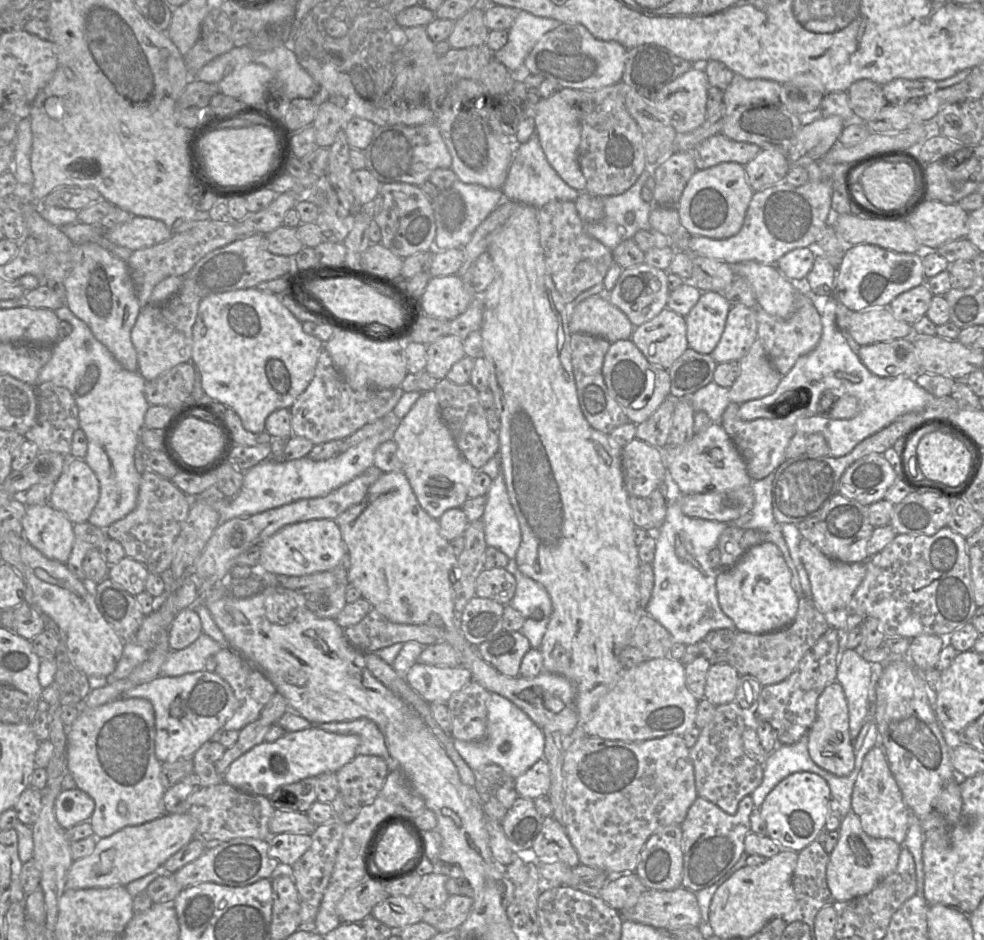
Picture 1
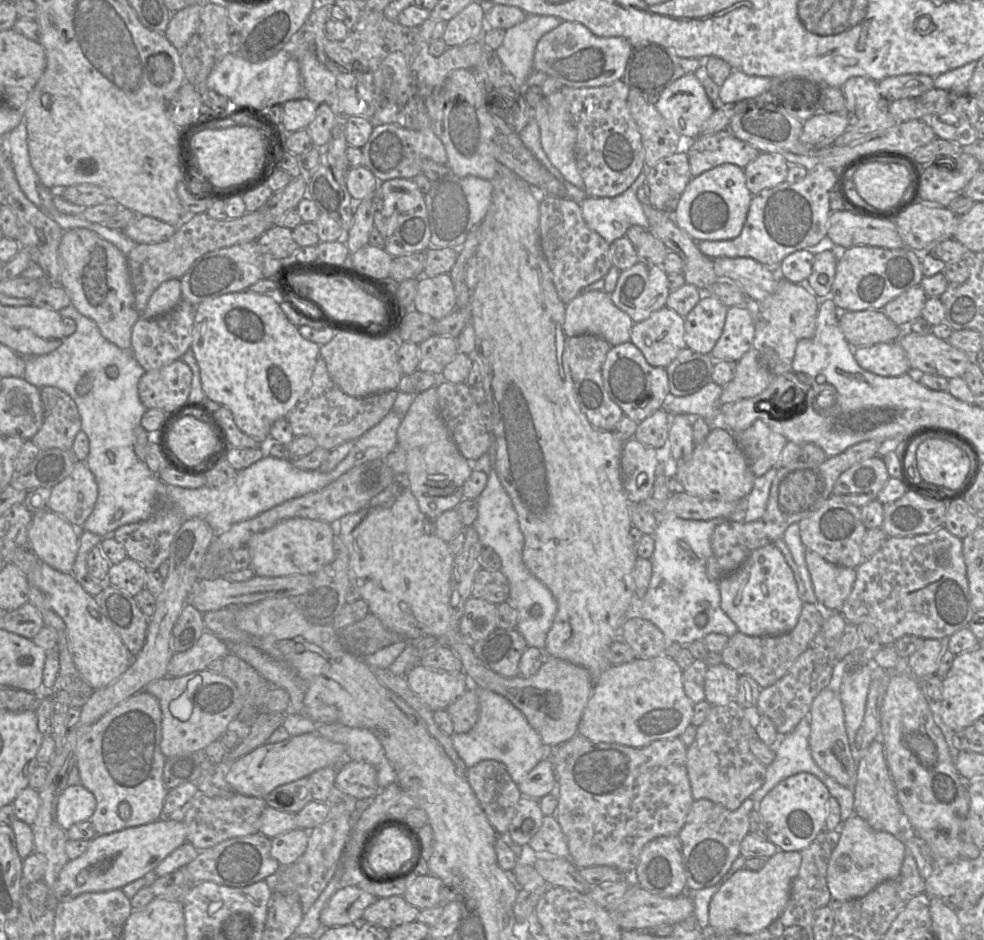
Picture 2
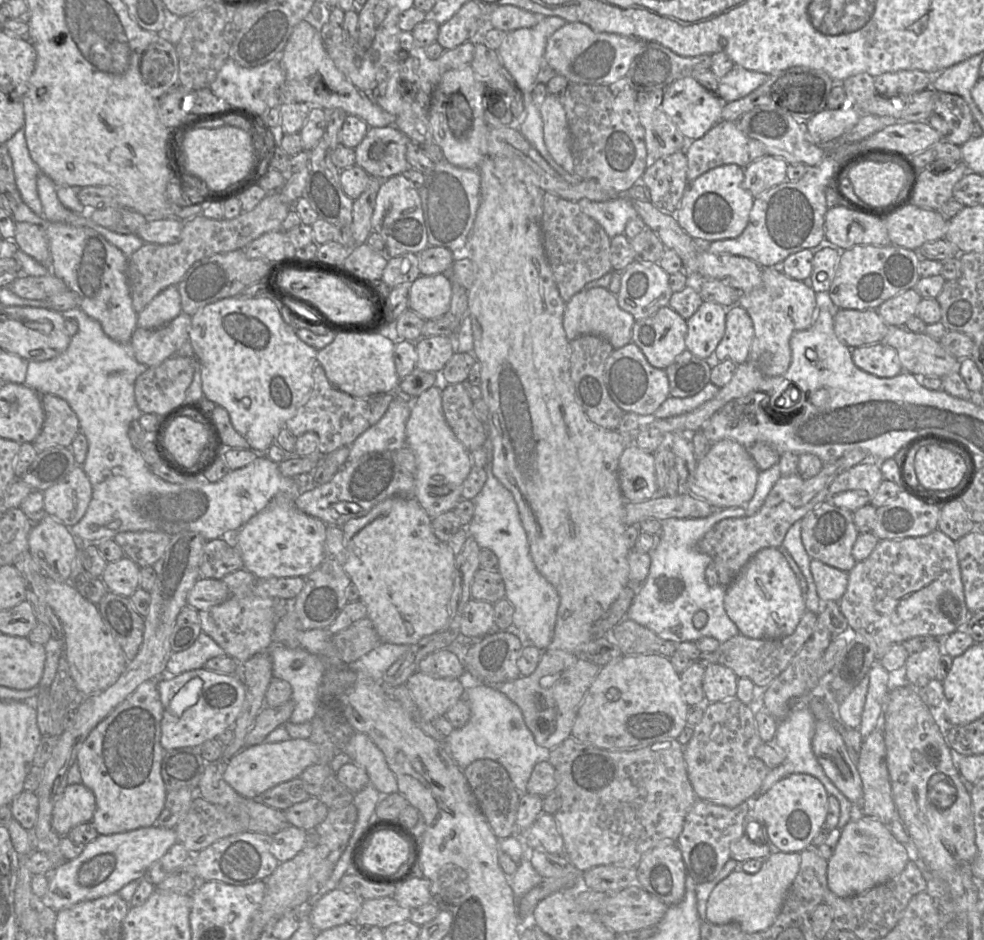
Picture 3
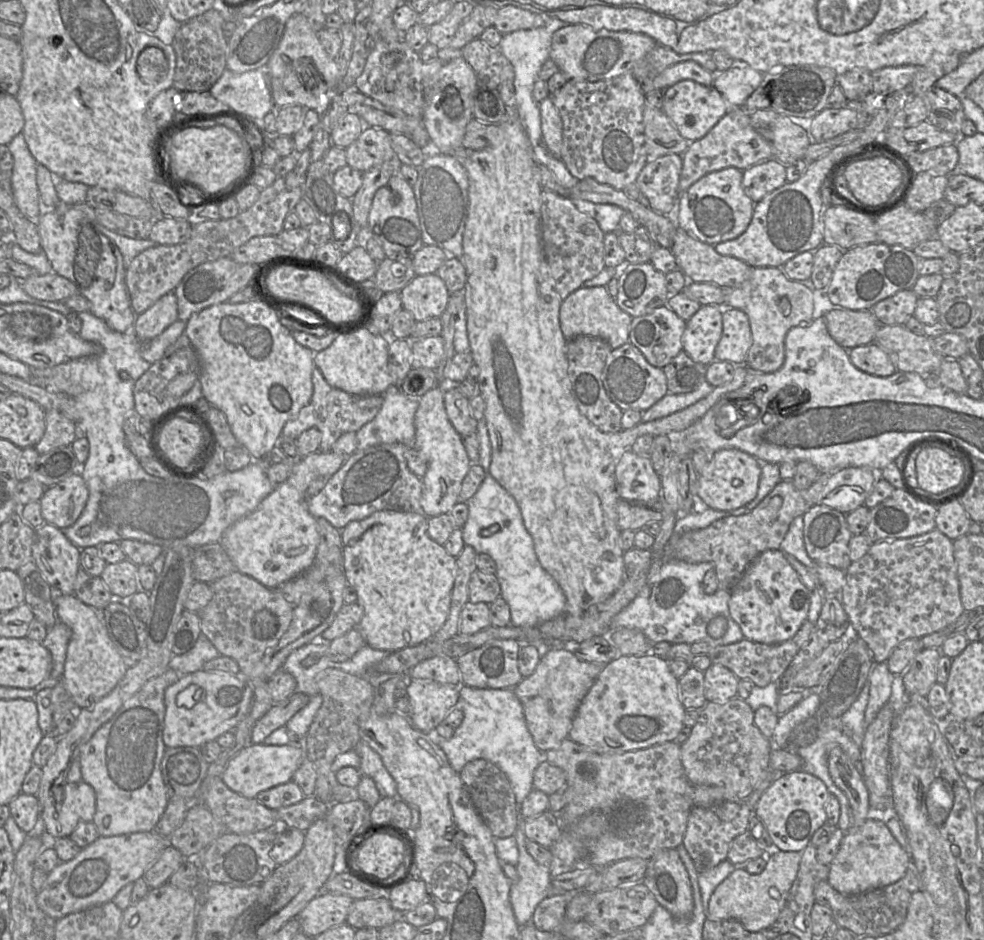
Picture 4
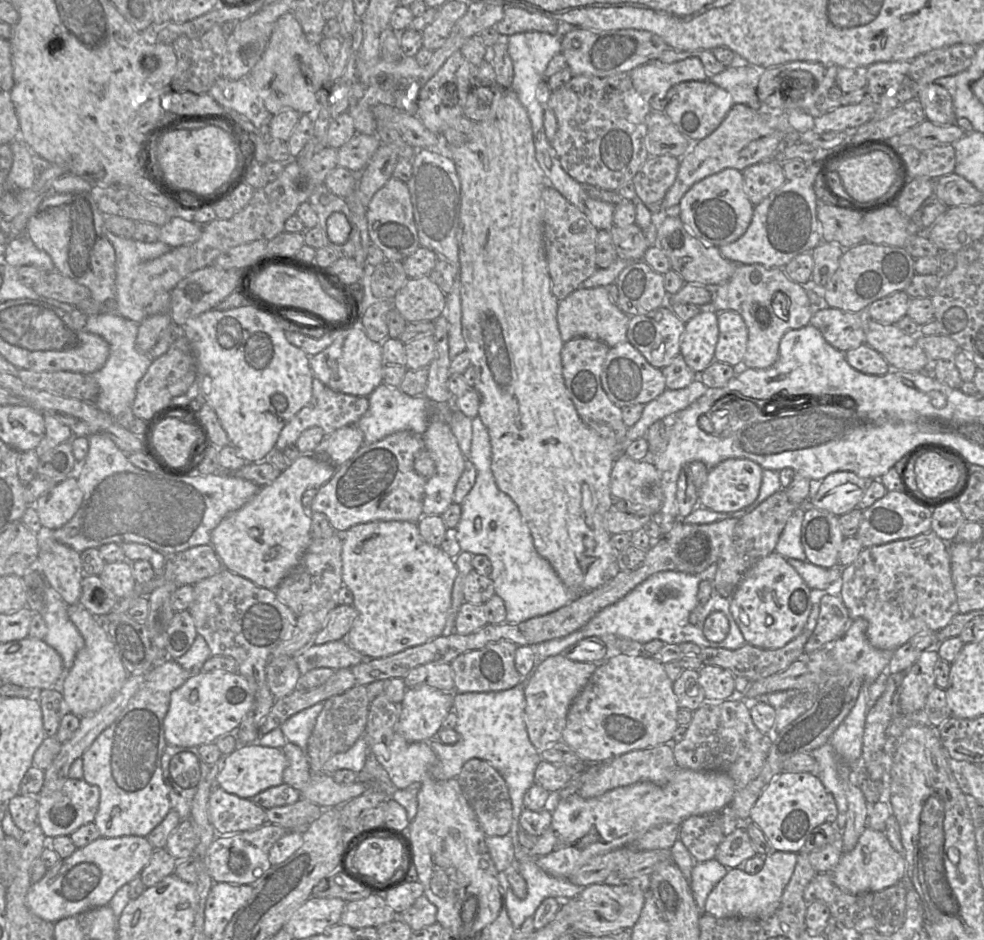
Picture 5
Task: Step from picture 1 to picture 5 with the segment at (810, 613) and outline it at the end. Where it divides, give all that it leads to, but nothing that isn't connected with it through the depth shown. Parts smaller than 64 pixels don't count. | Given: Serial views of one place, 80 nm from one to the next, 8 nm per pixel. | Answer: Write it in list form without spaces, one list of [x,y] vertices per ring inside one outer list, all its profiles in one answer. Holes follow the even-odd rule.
[[[803,629],[797,637],[781,648],[763,649],[746,642],[742,647],[735,650],[713,647],[702,648],[698,656],[701,658],[703,665],[717,665],[731,671],[735,677],[742,676],[754,681],[785,670],[804,653],[804,646],[810,636],[810,632]]]

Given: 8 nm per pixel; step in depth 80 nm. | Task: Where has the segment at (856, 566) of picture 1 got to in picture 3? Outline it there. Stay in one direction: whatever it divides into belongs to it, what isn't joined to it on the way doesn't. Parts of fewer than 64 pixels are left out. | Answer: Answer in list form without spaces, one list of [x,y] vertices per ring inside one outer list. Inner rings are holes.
[[[816,559],[811,560],[810,569],[821,602],[839,602],[847,589],[848,572],[829,566]]]

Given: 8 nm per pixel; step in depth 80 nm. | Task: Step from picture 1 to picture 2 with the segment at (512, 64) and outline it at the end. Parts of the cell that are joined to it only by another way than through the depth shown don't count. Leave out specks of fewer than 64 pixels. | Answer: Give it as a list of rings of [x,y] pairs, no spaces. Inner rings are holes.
[[[527,15],[521,23],[506,30],[504,40],[495,52],[505,71],[512,74],[520,85],[525,85],[529,74],[533,71],[533,58],[539,39],[562,22],[561,18],[555,16]]]

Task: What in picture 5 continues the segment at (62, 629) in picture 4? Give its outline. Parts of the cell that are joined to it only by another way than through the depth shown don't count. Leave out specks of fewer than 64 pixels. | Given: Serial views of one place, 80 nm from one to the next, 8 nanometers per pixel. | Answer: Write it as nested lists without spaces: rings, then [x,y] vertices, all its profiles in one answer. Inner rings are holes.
[[[46,586],[42,617],[47,633],[43,640],[60,654],[65,672],[72,668],[77,653],[85,645],[83,636],[69,618],[68,606],[51,586]]]

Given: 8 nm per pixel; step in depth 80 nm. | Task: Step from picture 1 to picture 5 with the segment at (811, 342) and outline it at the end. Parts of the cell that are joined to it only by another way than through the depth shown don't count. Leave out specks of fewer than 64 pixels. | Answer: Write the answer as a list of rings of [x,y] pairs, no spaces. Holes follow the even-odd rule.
[[[760,264],[737,265],[729,280],[710,288],[713,289],[713,298],[709,308],[717,313],[736,311],[746,323],[748,343],[743,358],[745,368],[766,369],[773,366],[779,356],[783,335],[789,330],[809,325],[813,315],[806,289],[792,281],[783,268],[767,268]]]

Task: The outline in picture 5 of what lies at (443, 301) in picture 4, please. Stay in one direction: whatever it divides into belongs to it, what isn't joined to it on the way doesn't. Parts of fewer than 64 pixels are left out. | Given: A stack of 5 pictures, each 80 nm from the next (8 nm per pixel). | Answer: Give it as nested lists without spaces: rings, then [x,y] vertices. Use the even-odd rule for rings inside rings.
[[[429,275],[406,281],[391,300],[407,323],[434,322],[444,311],[446,294]]]

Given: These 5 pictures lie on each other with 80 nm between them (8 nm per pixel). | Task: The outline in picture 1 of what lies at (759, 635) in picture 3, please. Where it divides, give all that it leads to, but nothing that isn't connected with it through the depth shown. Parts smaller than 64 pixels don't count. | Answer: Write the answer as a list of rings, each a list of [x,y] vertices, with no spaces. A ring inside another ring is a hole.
[[[764,541],[751,547],[731,568],[722,568],[716,589],[722,611],[733,620],[737,631],[760,634],[789,626],[795,619],[799,597],[791,585],[792,574],[781,550]]]

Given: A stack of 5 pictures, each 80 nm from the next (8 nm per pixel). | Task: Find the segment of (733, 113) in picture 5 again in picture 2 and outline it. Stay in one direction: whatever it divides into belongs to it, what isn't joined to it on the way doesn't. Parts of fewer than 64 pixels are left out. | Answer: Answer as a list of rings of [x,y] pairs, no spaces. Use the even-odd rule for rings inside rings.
[[[728,129],[685,140],[685,152],[692,178],[725,163],[744,169],[760,153],[752,145],[736,138]]]

